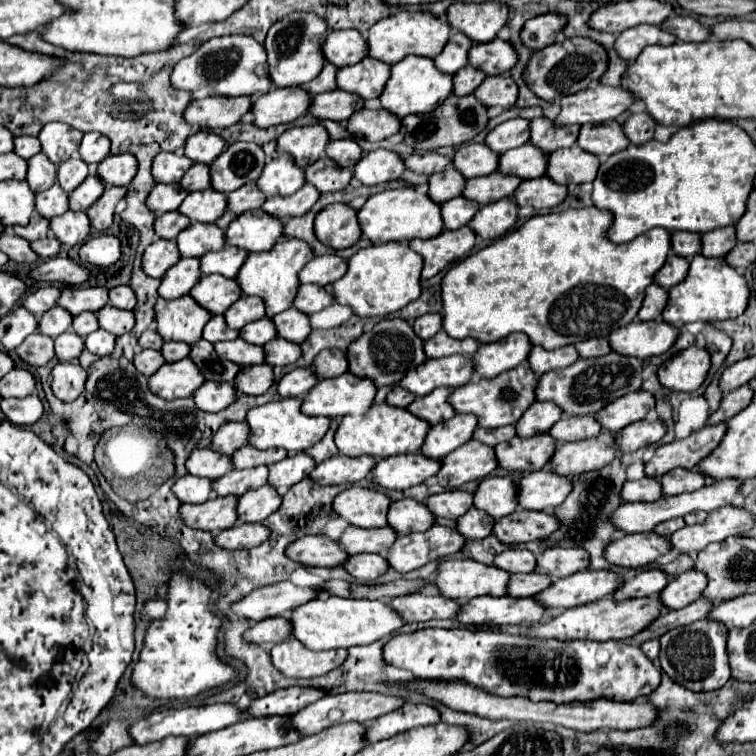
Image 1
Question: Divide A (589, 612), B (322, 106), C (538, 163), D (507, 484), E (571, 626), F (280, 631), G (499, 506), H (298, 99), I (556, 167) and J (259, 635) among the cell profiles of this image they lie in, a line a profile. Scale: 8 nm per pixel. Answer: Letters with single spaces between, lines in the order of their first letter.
A E
B
C
D G
F J
H
I

